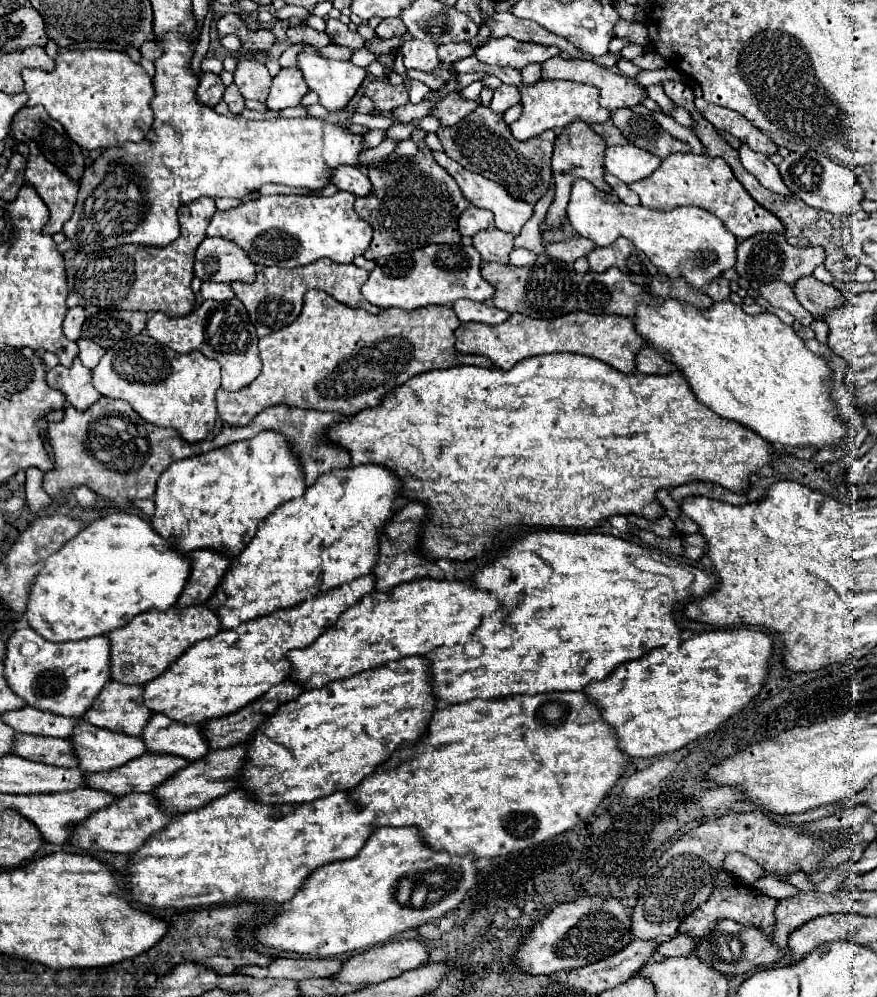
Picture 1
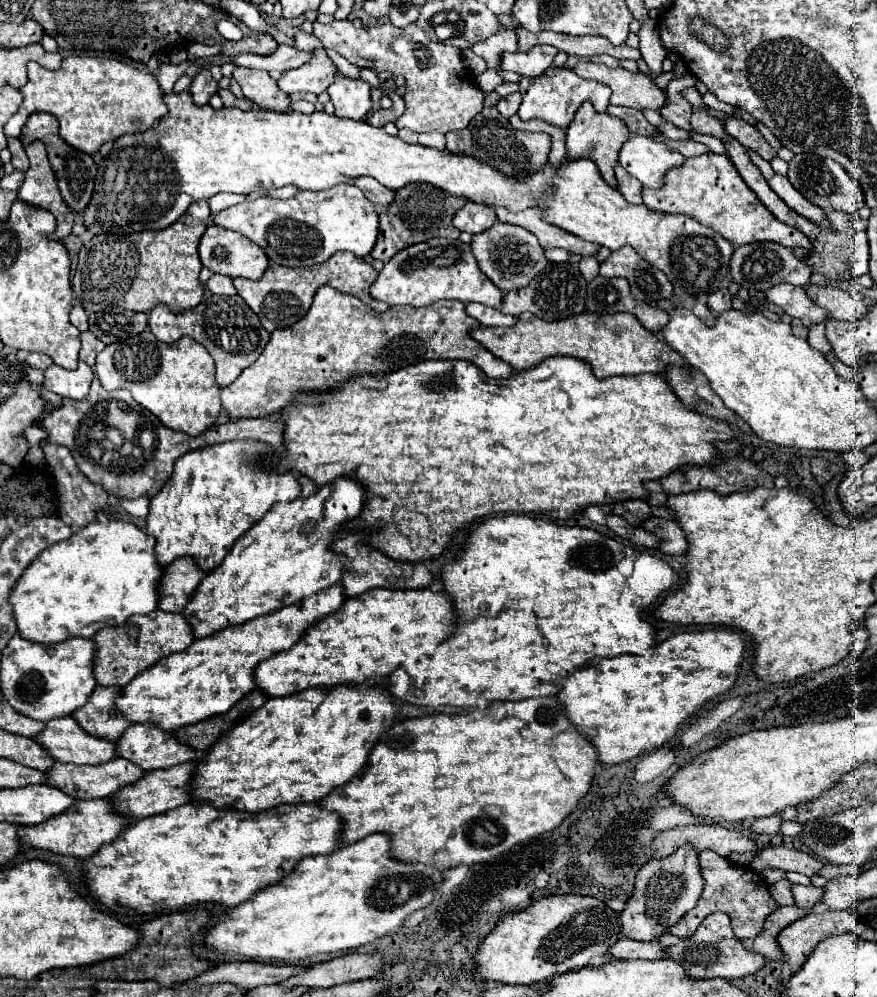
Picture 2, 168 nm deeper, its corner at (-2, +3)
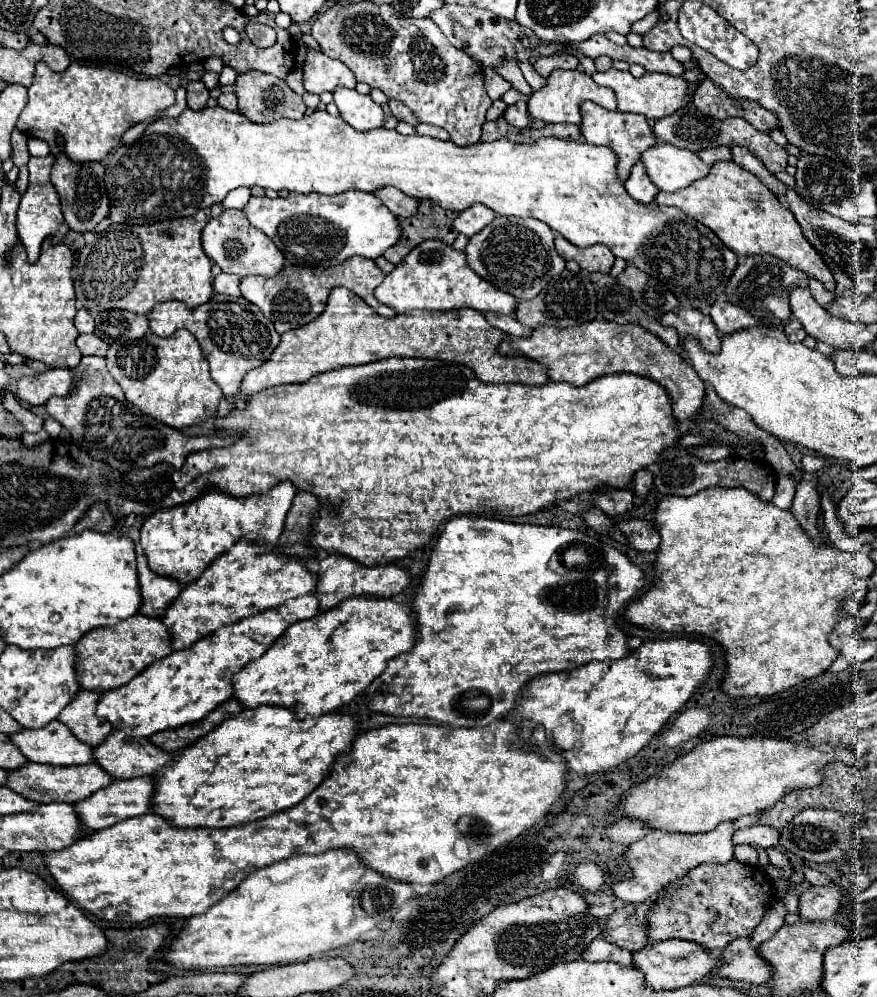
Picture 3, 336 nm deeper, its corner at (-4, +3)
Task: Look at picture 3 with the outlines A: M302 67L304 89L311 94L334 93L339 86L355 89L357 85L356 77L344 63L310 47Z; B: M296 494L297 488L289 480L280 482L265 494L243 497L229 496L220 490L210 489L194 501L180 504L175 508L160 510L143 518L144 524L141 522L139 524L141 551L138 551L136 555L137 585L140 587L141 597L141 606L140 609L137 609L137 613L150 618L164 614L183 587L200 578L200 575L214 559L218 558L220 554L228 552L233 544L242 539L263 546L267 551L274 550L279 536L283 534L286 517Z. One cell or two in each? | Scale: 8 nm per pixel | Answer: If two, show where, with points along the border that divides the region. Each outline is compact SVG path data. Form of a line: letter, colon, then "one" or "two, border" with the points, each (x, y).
A: one
B: two, border (141, 550), (146, 558), (147, 565), (153, 571), (164, 577), (172, 577), (183, 586)

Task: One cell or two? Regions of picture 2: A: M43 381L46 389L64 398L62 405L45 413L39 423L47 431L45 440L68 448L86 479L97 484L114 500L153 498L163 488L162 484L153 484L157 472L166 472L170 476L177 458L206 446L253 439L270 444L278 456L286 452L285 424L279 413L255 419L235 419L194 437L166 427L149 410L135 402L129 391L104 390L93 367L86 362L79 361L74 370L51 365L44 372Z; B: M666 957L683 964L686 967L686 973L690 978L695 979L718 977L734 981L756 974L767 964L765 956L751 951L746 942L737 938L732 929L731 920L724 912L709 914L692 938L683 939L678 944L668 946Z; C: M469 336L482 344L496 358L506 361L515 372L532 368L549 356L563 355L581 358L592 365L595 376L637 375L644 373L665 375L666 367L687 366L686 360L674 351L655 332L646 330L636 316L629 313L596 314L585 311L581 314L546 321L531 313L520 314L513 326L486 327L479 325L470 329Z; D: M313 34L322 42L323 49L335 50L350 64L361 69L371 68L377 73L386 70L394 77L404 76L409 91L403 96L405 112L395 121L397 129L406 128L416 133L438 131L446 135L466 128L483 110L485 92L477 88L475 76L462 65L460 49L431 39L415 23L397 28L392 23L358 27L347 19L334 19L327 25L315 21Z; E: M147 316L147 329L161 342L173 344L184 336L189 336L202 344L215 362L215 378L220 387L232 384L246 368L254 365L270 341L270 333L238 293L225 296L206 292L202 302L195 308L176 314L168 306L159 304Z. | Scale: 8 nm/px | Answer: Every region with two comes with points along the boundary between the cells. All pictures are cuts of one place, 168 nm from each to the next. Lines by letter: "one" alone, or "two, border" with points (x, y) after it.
A: two, border (95, 376), (91, 381), (87, 395), (83, 399), (64, 398)
B: one
C: one
D: one
E: one

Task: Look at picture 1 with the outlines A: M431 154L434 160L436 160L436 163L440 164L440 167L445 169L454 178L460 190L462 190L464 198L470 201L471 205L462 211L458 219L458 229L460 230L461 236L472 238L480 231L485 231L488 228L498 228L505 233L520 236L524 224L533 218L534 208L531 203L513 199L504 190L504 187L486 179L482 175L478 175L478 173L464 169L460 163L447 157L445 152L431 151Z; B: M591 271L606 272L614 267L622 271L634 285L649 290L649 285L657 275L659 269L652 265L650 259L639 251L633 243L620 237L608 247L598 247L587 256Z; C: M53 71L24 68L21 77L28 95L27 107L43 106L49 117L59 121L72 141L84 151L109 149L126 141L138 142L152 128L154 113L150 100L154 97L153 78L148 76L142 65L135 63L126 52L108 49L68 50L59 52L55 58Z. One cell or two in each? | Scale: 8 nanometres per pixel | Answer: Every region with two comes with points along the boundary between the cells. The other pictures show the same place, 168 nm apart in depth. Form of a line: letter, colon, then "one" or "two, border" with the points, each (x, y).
A: two, border (471, 204), (489, 210), (492, 213), (495, 227)
B: one
C: one

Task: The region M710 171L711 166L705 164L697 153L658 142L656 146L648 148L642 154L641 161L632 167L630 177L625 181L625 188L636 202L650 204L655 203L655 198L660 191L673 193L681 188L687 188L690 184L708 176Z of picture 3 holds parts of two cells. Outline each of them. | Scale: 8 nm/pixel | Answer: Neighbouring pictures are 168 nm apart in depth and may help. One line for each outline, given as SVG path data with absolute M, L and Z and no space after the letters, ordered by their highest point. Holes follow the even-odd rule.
M661 142L648 148L642 154L641 162L650 180L666 193L687 188L711 171L711 166L705 164L697 153Z
M641 161L632 167L630 177L625 181L625 188L629 196L641 204L655 203L655 198L661 191L650 180L644 163Z

